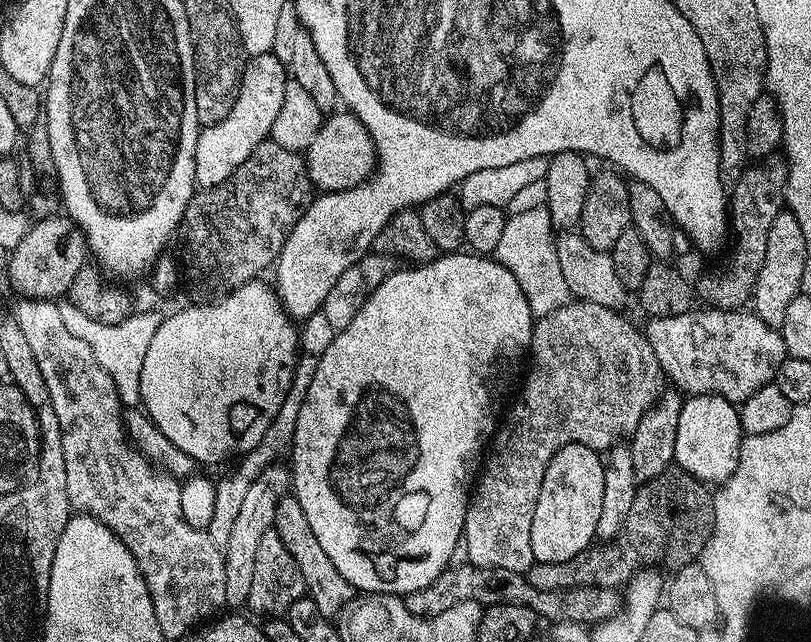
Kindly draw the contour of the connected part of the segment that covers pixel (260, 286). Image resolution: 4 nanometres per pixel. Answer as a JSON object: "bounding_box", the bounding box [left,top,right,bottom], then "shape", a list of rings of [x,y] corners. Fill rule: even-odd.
{"bounding_box":[139,279,300,465],"shape":[[[263,279],[251,280],[249,284],[243,284],[238,290],[234,290],[226,298],[216,300],[212,304],[189,303],[189,308],[180,308],[173,316],[165,315],[161,319],[158,330],[154,333],[154,339],[150,341],[150,347],[146,350],[146,358],[142,360],[142,374],[140,375],[139,403],[142,402],[143,411],[149,420],[156,425],[165,438],[165,441],[178,450],[182,450],[197,465],[220,464],[223,460],[239,458],[244,453],[254,450],[260,442],[266,430],[279,412],[287,391],[291,388],[292,375],[295,374],[297,353],[300,347],[300,334],[293,317],[284,311],[279,296],[276,295],[275,287],[271,283],[263,284]]]}

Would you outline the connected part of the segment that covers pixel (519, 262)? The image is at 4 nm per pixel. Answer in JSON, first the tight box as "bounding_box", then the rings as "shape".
{"bounding_box":[494,205,563,300],"shape":[[[547,205],[508,216],[498,240],[494,258],[506,266],[526,295],[526,300],[560,300],[560,280],[563,280],[556,248],[556,230],[550,222]]]}

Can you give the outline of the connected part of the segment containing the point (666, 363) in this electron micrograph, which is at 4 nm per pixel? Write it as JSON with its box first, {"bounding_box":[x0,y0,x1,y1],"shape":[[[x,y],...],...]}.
{"bounding_box":[646,307,786,402],"shape":[[[705,307],[704,312],[693,310],[677,316],[658,316],[649,319],[646,335],[654,354],[660,363],[660,371],[669,381],[672,380],[681,393],[701,396],[710,394],[721,396],[733,402],[750,398],[762,386],[773,383],[776,371],[786,359],[784,339],[773,325],[758,318],[752,310],[729,310],[726,308]]]}

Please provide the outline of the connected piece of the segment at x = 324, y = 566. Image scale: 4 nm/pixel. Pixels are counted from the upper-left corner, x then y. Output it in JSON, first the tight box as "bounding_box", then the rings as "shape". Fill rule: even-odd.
{"bounding_box":[272,494,354,618],"shape":[[[295,494],[281,497],[274,512],[272,528],[282,538],[286,550],[290,550],[290,558],[294,558],[294,562],[298,562],[298,570],[302,570],[306,594],[312,599],[316,609],[325,618],[339,616],[345,604],[352,601],[354,589],[350,582],[346,582],[346,578],[342,578],[342,574],[338,574],[338,566],[334,566],[334,562],[330,562],[326,550],[322,550],[318,537],[314,535],[310,521],[306,519],[306,513],[303,512]]]}

